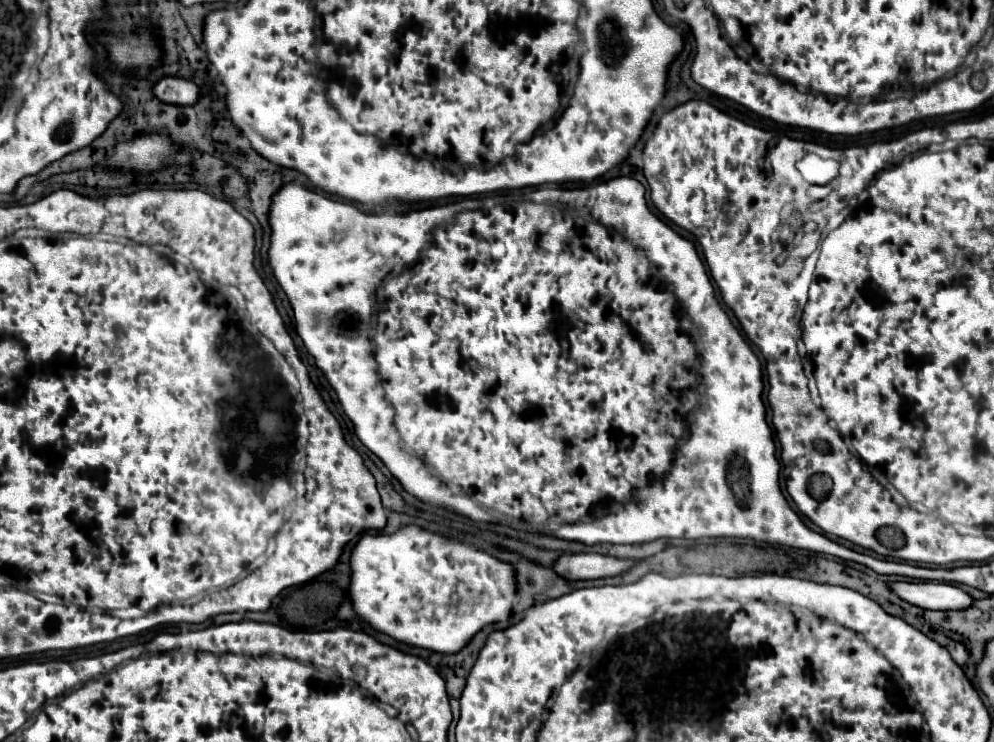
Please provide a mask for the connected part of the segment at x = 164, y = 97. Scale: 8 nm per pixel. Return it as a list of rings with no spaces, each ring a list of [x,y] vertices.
[[[163,77],[153,85],[153,95],[169,105],[189,107],[195,105],[201,97],[201,89],[191,81],[183,77]]]

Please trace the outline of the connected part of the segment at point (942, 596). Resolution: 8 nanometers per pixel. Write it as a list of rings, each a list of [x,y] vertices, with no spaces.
[[[895,581],[889,585],[889,589],[903,601],[913,603],[917,607],[925,609],[965,609],[973,599],[961,591],[959,587],[947,585],[947,583],[933,583],[933,581],[921,581],[921,583],[905,583]]]

